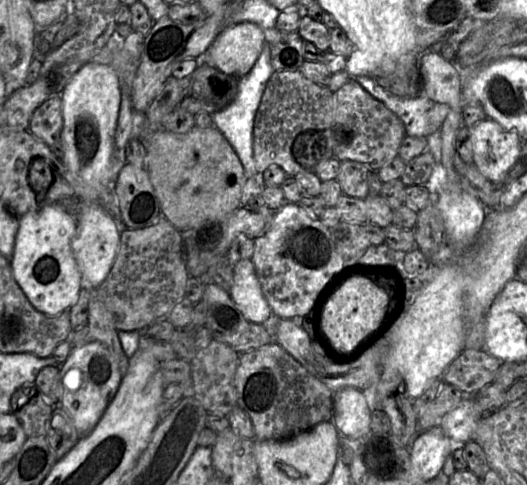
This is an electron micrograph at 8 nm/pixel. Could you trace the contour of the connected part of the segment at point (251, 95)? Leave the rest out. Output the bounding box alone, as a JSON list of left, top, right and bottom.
[209,42,275,184]

